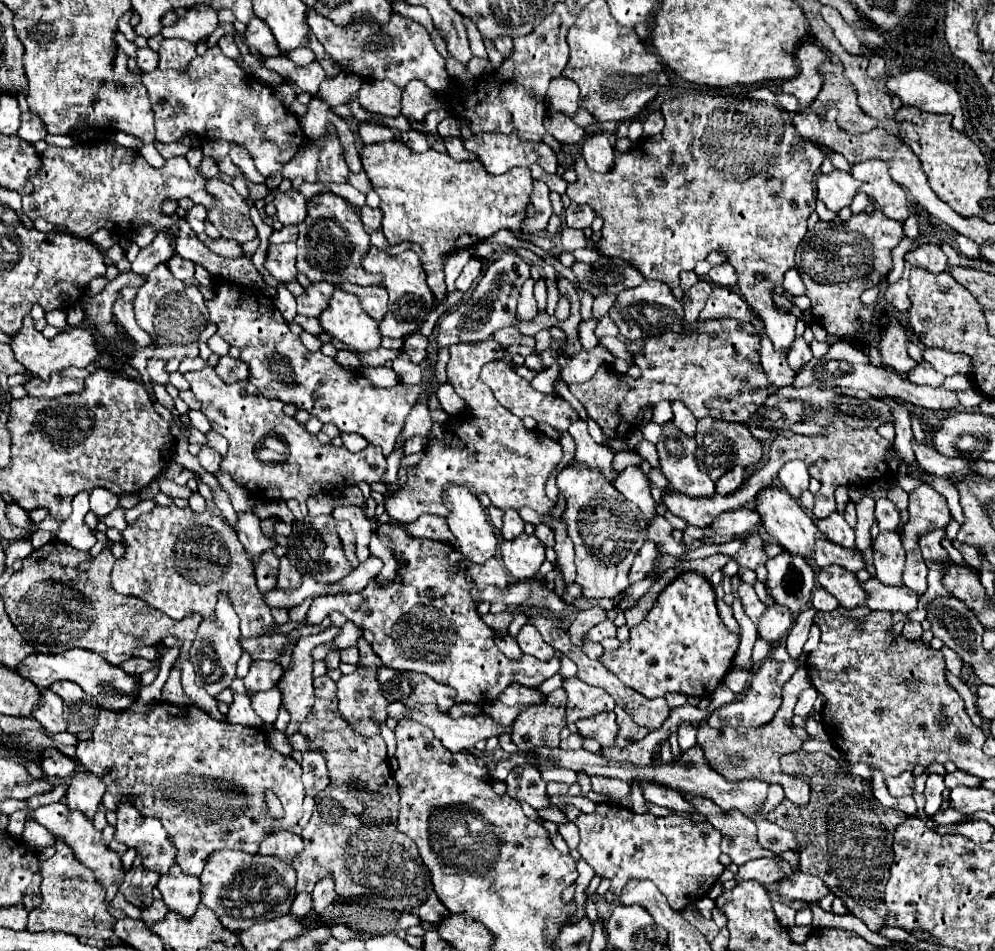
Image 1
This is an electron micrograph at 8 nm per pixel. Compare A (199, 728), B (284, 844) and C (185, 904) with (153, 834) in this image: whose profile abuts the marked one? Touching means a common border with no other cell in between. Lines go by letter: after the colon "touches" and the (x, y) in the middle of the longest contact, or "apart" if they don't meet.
A: touches (161, 825)
B: apart
C: touches (170, 870)

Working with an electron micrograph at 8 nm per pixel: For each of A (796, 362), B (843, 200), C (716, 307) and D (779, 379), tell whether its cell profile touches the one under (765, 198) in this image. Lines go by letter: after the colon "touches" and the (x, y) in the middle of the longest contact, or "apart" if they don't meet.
A: touches (790, 345)
B: touches (815, 185)
C: touches (747, 302)
D: touches (773, 345)

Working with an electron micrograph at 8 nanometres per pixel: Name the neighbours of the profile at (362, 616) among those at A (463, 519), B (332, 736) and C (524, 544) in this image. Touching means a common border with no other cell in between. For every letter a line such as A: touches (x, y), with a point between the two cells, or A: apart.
A: touches (469, 560)
B: apart
C: touches (504, 568)

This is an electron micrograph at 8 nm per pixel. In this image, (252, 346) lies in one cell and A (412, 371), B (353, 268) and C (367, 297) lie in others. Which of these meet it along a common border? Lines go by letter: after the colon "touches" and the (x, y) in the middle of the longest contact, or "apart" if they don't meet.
A: touches (411, 384)
B: apart
C: apart

